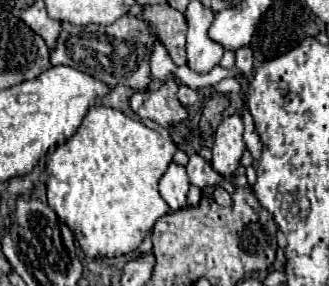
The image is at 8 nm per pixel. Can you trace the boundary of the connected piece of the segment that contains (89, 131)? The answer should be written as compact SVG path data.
M92 106L84 116L76 134L58 146L46 160L46 192L48 204L60 220L72 228L86 256L120 256L134 252L144 236L152 230L158 218L170 212L168 204L158 192L158 182L166 172L176 152L174 142L164 140L156 130L138 120L128 118L124 112L108 106Z

